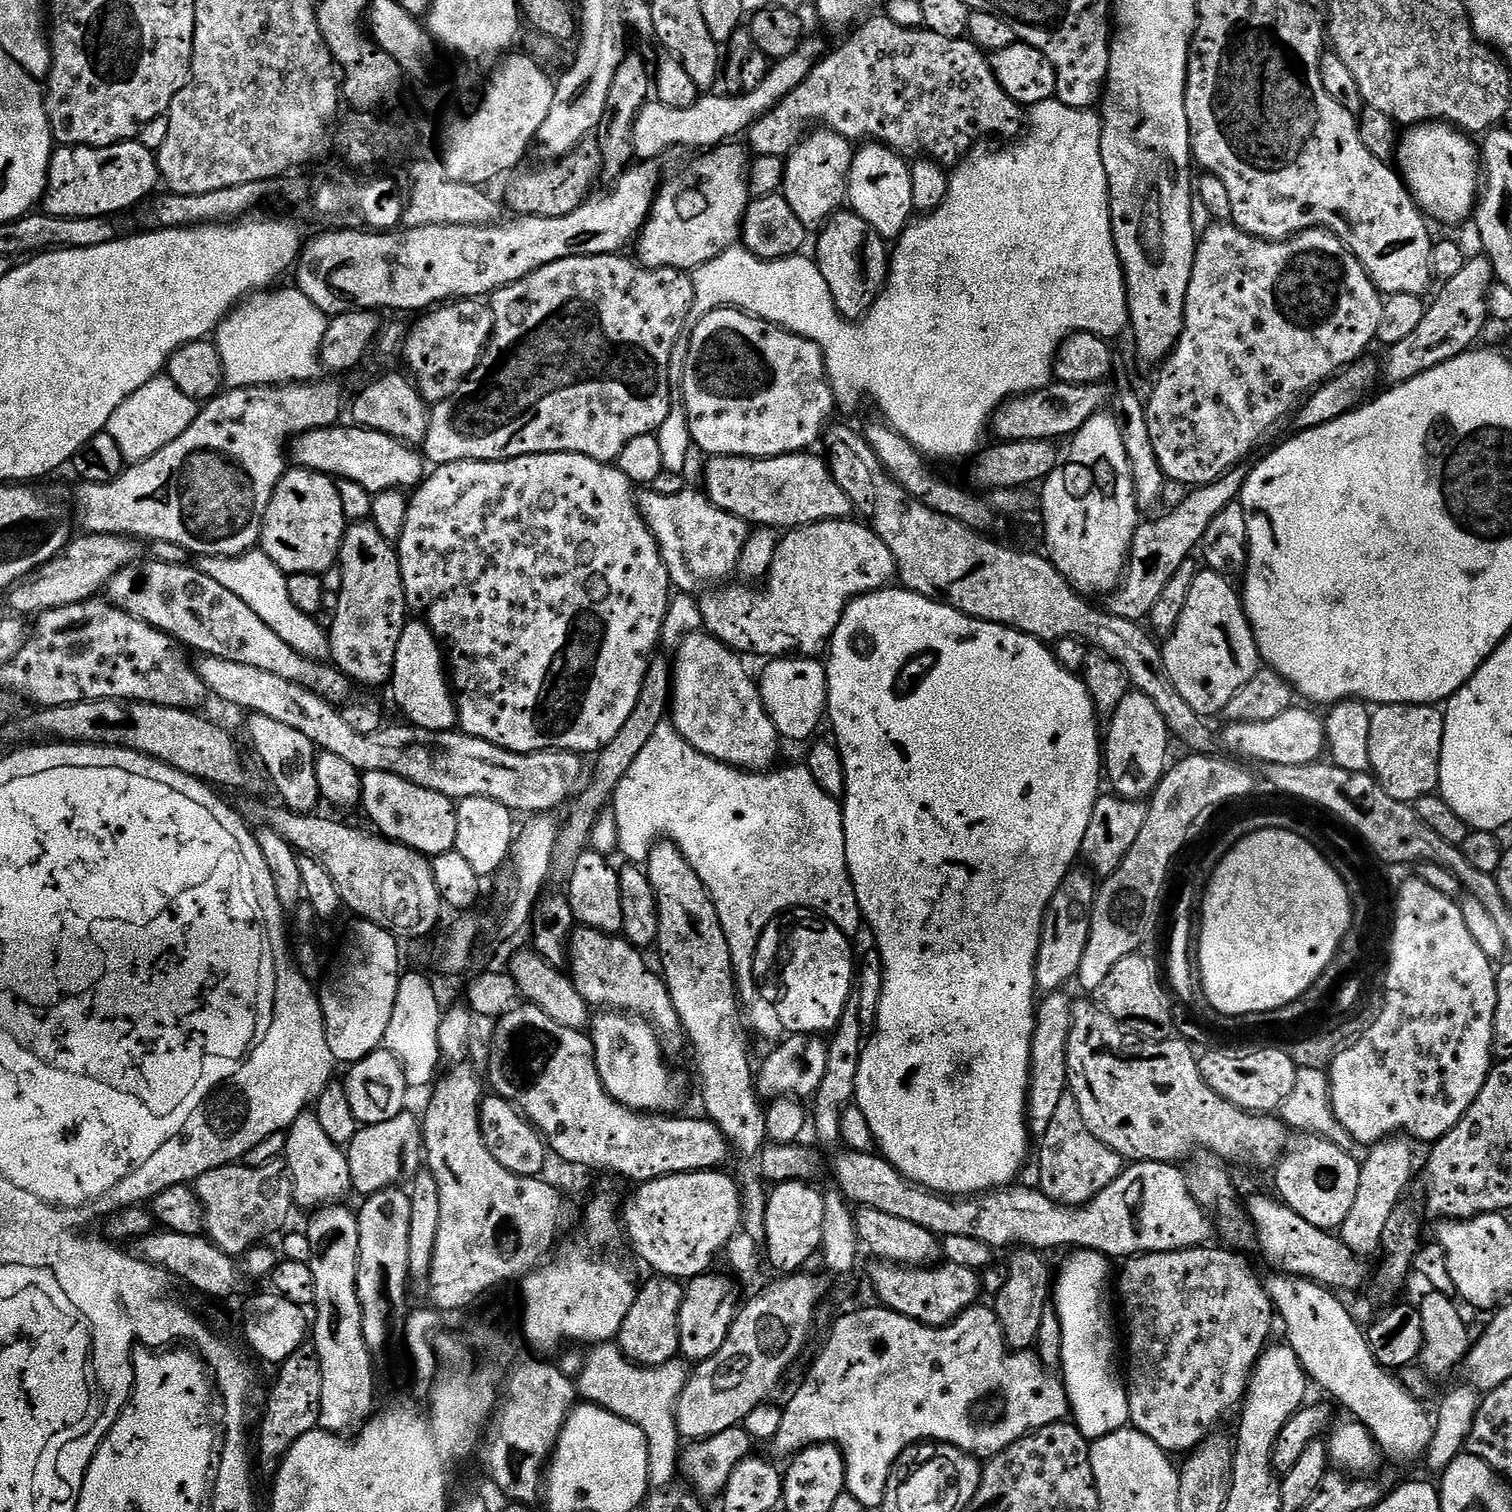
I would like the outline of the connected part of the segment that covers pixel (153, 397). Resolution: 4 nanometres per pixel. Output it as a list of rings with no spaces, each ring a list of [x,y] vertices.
[[[157,378],[140,388],[134,395],[130,395],[120,404],[118,410],[108,419],[107,432],[118,443],[127,461],[139,462],[153,456],[158,450],[165,448],[176,437],[180,437],[193,421],[196,420],[198,411],[197,401],[188,395],[182,394],[180,390],[167,378]]]

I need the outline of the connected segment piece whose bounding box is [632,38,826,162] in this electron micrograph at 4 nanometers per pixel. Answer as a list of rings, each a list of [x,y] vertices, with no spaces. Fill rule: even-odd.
[[[806,38],[800,43],[796,52],[790,54],[786,58],[775,61],[769,67],[766,78],[762,78],[758,90],[750,90],[739,94],[740,96],[712,96],[716,94],[701,95],[699,100],[694,102],[694,106],[689,108],[675,108],[674,106],[666,106],[659,102],[645,103],[640,109],[640,113],[636,116],[634,122],[634,130],[632,131],[632,151],[635,159],[640,162],[652,162],[663,154],[667,148],[704,148],[700,150],[711,150],[718,144],[735,141],[737,138],[743,137],[748,129],[756,124],[771,108],[776,108],[778,102],[782,98],[786,98],[786,94],[790,94],[790,90],[794,90],[804,81],[810,74],[810,70],[825,55],[826,47],[820,40],[812,40]]]

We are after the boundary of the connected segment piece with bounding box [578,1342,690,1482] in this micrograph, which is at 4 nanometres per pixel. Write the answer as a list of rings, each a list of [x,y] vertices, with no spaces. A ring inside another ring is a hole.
[[[616,1342],[595,1345],[589,1352],[578,1375],[579,1399],[610,1410],[610,1414],[618,1414],[618,1418],[642,1430],[648,1443],[649,1481],[677,1479],[682,1437],[676,1428],[676,1403],[688,1381],[689,1365],[680,1358],[653,1368],[634,1364]]]

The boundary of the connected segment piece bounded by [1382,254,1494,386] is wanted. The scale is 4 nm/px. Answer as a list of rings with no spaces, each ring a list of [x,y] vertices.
[[[1477,254],[1476,257],[1465,259],[1462,270],[1458,270],[1455,278],[1443,281],[1440,293],[1436,296],[1433,304],[1427,305],[1422,323],[1418,326],[1418,330],[1414,330],[1414,334],[1410,334],[1410,338],[1402,338],[1402,342],[1391,345],[1387,349],[1388,357],[1385,358],[1384,364],[1382,360],[1382,376],[1389,381],[1389,385],[1405,384],[1410,378],[1418,378],[1418,374],[1422,374],[1426,370],[1430,370],[1434,366],[1438,366],[1442,362],[1446,362],[1455,356],[1461,356],[1464,352],[1469,351],[1473,347],[1472,344],[1484,332],[1484,323],[1489,323],[1490,313],[1488,311],[1488,292],[1494,287],[1494,273],[1492,271],[1492,263],[1489,262],[1487,256]]]

